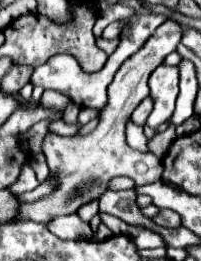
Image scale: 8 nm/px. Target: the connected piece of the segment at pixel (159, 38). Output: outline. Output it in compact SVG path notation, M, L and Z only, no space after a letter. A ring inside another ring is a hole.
M165 21L155 31L155 35L151 35L147 39L147 43L135 55L131 55L129 59L123 61L123 65L119 67L119 71L115 73L115 77L107 89L107 103L99 115L97 129L85 137L71 139L71 147L83 155L69 155L69 137L47 133L47 137L43 141L43 153L47 157L47 165L49 165L51 173L57 173L59 183L57 183L57 189L49 197L43 197L35 203L23 203L19 209L19 217L31 219L37 223L47 223L55 215L75 213L83 203L87 203L91 199L99 199L99 195L107 189L109 179L113 179L117 175L127 175L137 185L161 181L163 163L157 163L157 157L153 153L143 155L141 151L131 149L127 145L125 127L127 127L127 121L129 121L131 113L135 111L135 107L149 95L147 75L151 75L151 71L163 61L165 55L175 51L179 41L181 41L179 23Z

